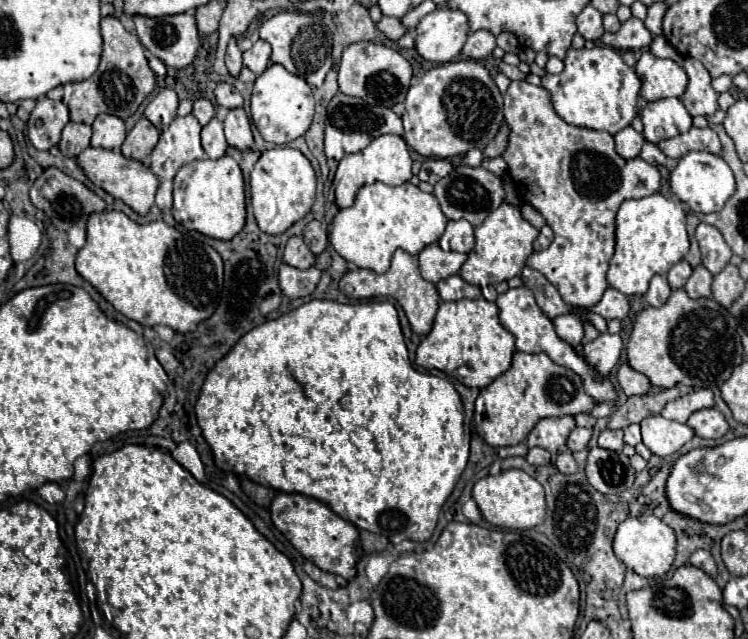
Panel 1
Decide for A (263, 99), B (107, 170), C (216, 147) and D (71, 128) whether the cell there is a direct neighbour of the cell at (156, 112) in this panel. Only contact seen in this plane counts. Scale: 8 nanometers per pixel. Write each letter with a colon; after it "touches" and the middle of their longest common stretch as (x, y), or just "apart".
A: apart
B: apart
C: apart
D: apart

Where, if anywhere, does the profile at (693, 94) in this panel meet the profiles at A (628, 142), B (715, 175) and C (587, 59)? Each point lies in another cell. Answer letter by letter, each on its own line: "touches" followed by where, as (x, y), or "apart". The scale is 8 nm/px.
A: apart
B: apart
C: apart

